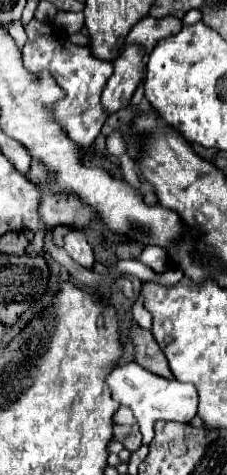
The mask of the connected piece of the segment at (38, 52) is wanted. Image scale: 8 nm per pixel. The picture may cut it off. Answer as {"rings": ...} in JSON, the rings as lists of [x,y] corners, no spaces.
{"rings":[[[32,19],[28,25],[24,25],[28,35],[26,45],[22,47],[24,65],[34,73],[48,69],[54,75],[56,83],[66,91],[66,97],[60,103],[56,103],[54,115],[66,127],[72,141],[80,143],[82,147],[90,147],[108,117],[108,113],[100,103],[100,97],[102,89],[106,87],[106,81],[112,75],[112,63],[92,57],[88,47],[74,45],[72,41],[68,41],[66,35],[62,35],[54,27],[56,25],[42,23],[38,19]]]}

